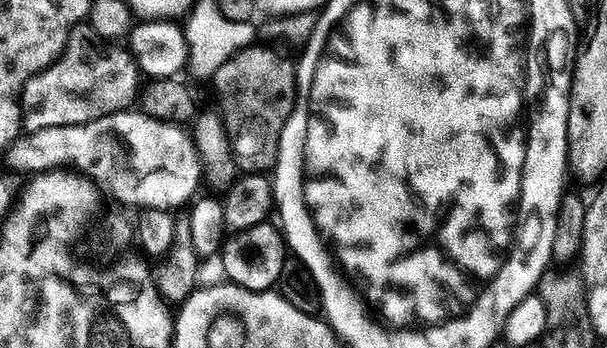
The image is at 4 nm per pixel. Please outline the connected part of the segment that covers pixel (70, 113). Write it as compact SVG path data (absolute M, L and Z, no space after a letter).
M73 26L61 53L44 70L26 80L20 93L23 129L31 132L51 126L82 125L107 114L127 111L137 101L142 71L123 45L113 45L116 47L112 51L108 51L108 46L92 26Z

